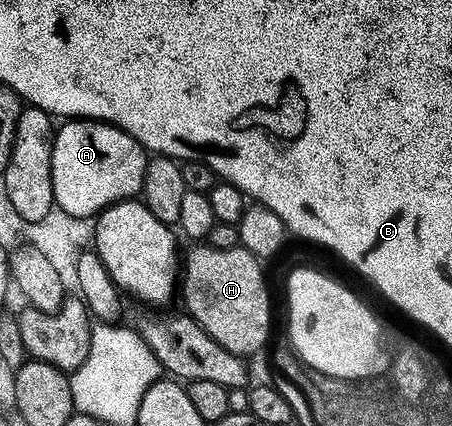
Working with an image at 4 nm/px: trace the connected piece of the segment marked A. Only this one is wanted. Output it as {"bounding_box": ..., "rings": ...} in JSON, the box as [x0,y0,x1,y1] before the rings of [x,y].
{"bounding_box":[52,119,150,218],"rings":[[[68,119],[52,139],[52,186],[55,206],[66,214],[95,218],[114,203],[135,198],[143,190],[150,160],[143,145],[116,125],[104,121]]]}

